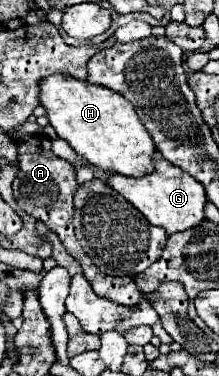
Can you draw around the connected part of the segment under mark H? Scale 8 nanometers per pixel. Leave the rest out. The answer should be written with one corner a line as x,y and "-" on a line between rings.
52,74
44,78
42,106
48,112
48,120
56,134
64,138
78,156
88,164
122,176
146,176
154,170
156,146
144,124
140,122
132,104
110,88
80,82
64,74

